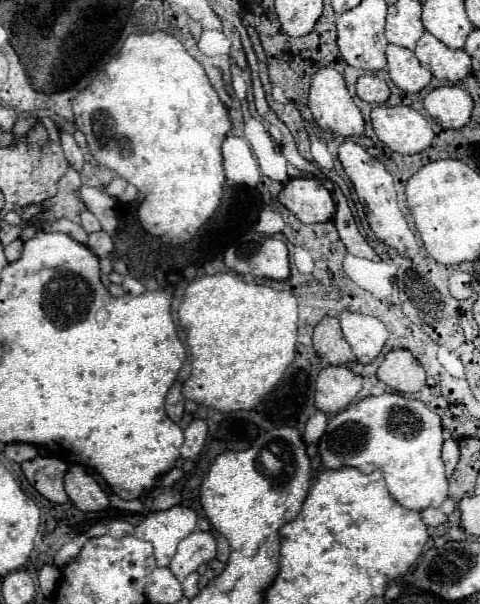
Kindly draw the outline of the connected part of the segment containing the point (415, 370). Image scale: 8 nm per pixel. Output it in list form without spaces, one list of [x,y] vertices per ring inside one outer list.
[[[406,349],[386,353],[382,365],[378,367],[378,379],[400,393],[416,393],[426,385],[426,373],[422,365]]]

